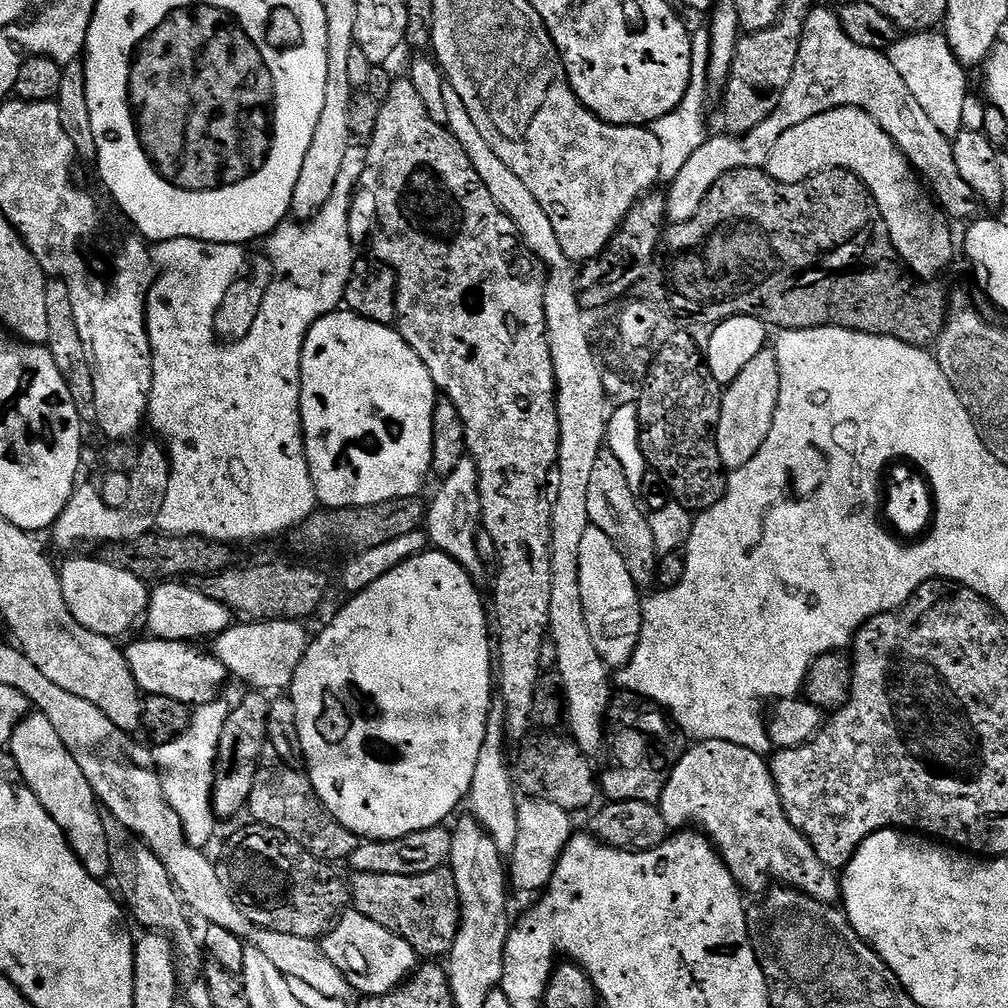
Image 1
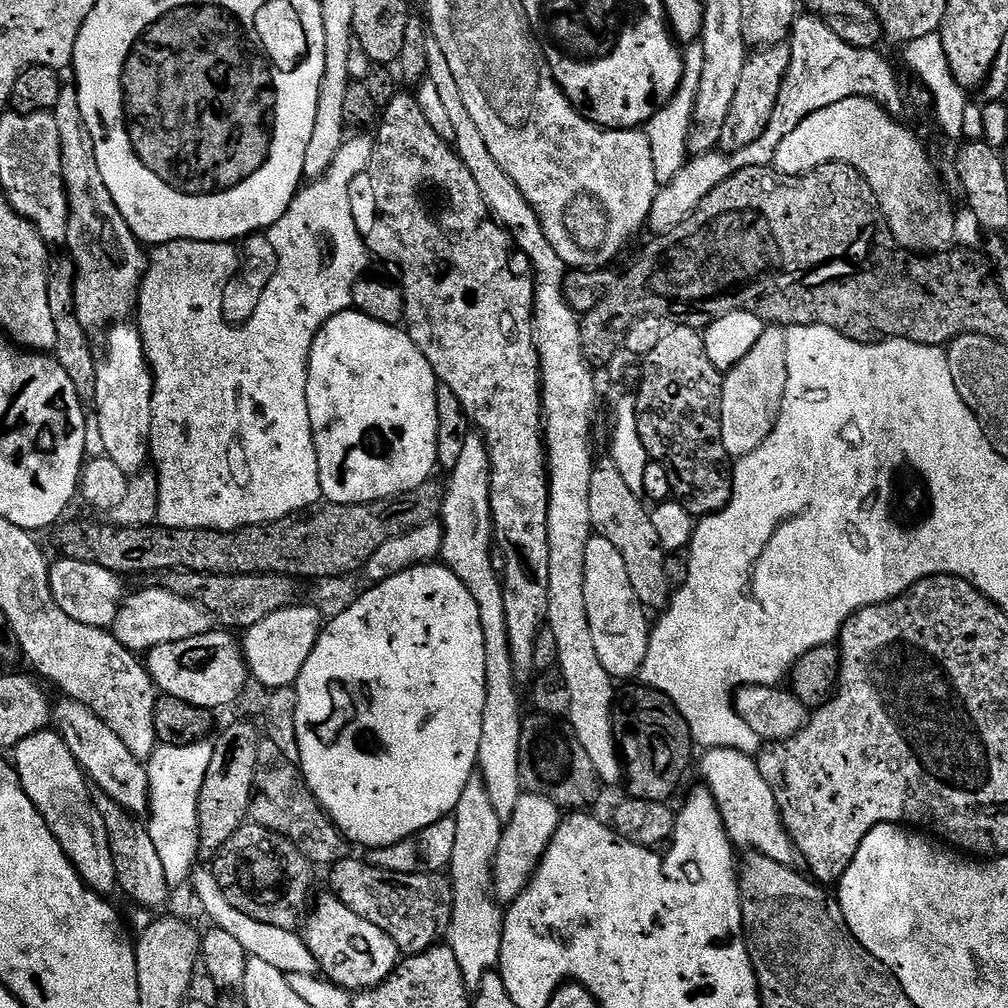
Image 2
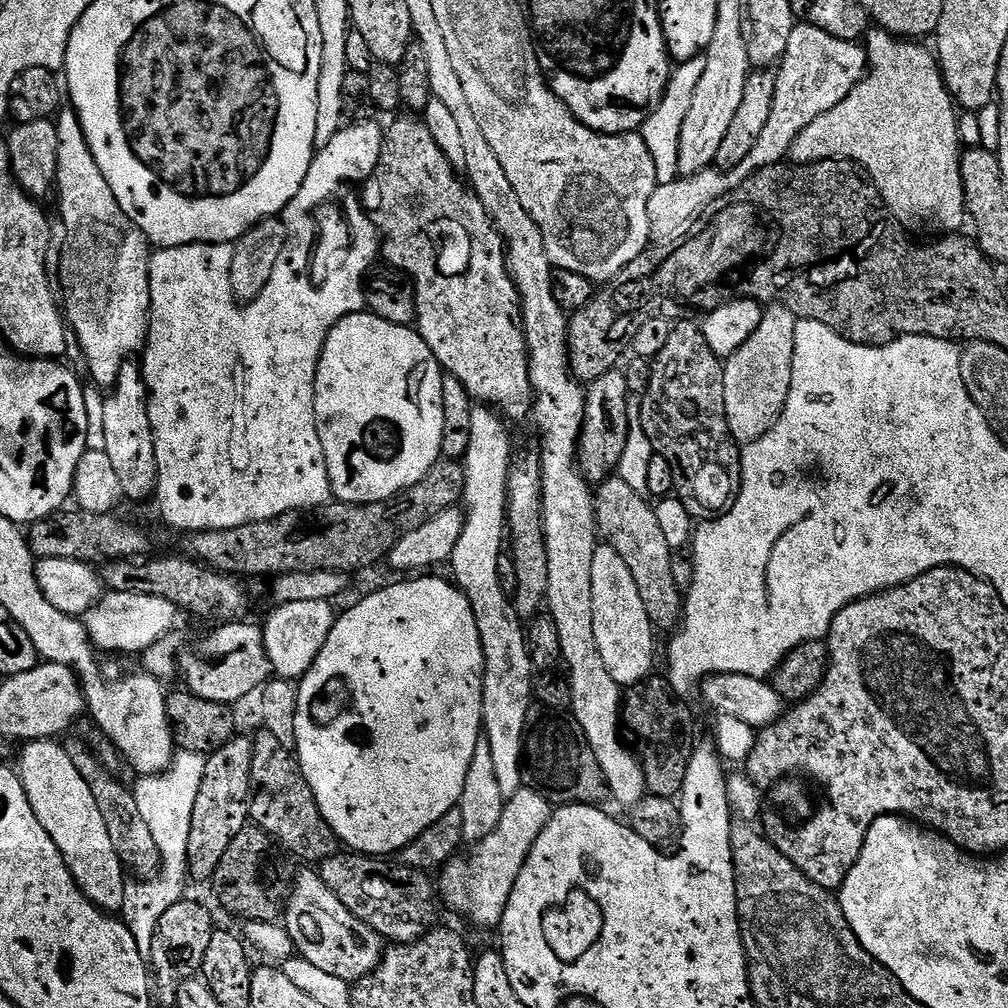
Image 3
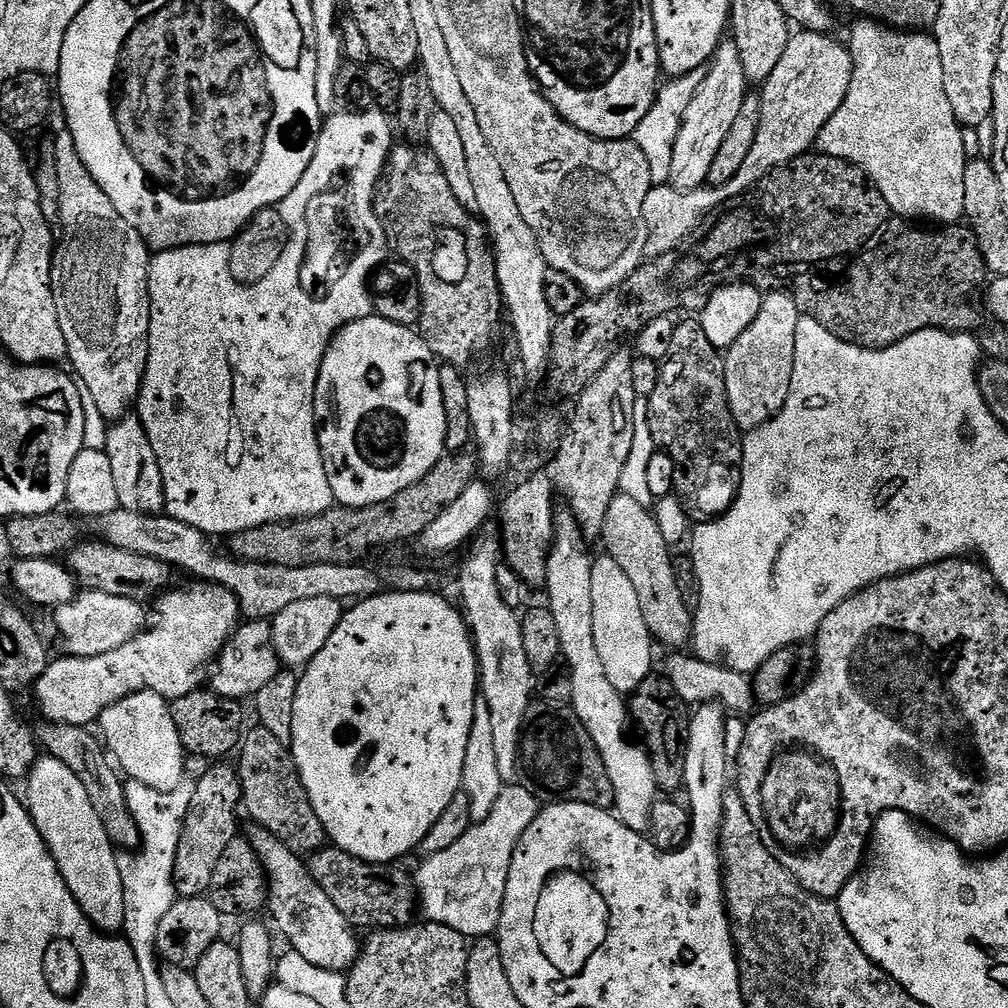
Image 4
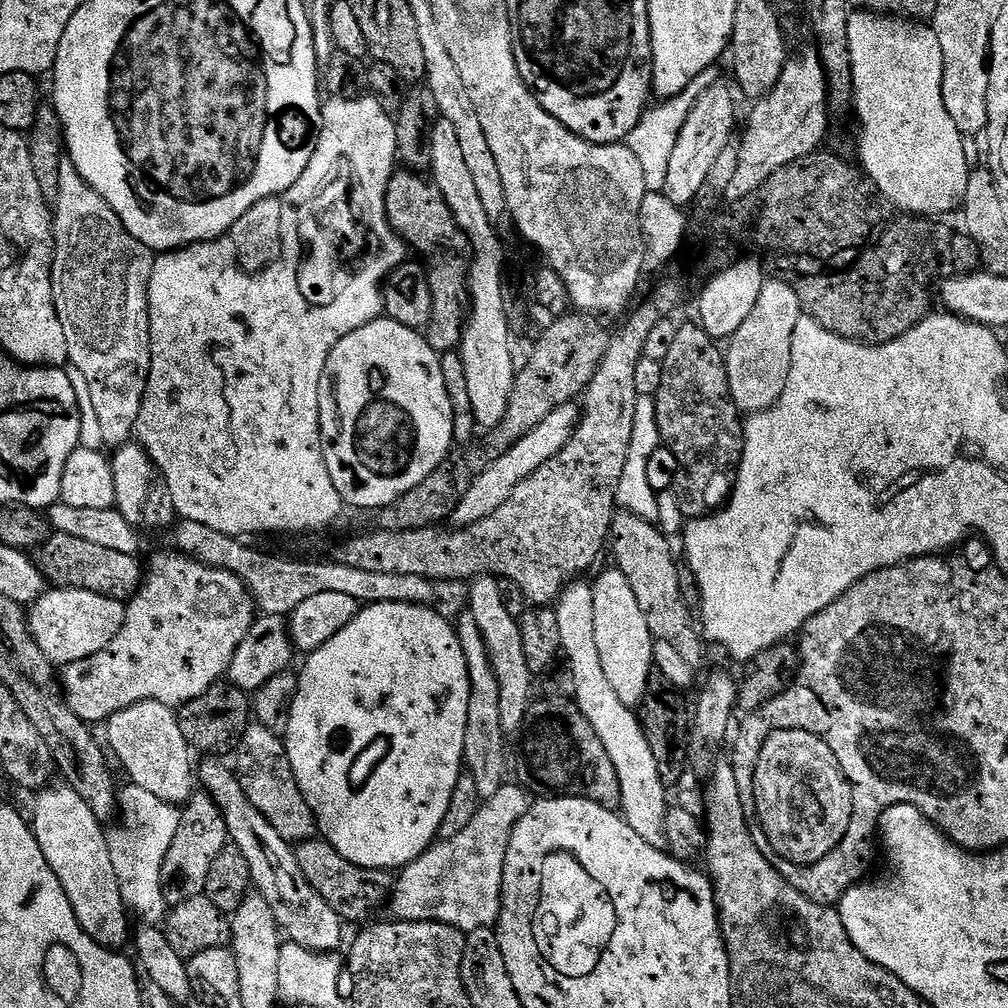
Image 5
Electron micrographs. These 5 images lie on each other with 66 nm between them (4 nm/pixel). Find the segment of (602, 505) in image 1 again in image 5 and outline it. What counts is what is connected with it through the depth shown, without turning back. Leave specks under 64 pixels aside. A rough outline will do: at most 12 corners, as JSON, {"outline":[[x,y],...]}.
{"outline":[[630,512],[610,552],[653,637],[696,670],[705,641],[682,602],[673,541]]}

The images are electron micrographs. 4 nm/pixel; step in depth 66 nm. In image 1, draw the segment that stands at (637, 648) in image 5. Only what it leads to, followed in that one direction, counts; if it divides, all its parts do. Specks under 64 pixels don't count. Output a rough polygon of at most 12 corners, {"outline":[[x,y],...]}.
{"outline":[[589,527],[578,549],[586,626],[602,662],[630,662],[642,592],[618,546]]}

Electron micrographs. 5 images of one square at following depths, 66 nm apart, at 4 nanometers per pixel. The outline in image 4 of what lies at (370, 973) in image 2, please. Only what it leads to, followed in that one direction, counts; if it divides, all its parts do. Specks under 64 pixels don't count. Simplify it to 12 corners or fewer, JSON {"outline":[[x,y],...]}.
{"outline":[[259,826],[271,923],[306,962],[347,973],[357,929],[307,863]]}

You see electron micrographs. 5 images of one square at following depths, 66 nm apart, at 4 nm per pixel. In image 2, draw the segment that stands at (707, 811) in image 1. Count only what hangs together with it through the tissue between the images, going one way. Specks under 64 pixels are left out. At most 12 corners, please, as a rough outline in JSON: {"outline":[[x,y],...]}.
{"outline":[[709,748],[698,768],[737,849],[795,865],[755,759]]}

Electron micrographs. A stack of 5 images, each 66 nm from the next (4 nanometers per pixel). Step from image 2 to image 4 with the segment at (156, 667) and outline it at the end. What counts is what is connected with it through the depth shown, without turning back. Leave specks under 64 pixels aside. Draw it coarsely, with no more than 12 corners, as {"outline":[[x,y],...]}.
{"outline":[[272,624],[237,627],[210,688],[244,702],[280,671]]}

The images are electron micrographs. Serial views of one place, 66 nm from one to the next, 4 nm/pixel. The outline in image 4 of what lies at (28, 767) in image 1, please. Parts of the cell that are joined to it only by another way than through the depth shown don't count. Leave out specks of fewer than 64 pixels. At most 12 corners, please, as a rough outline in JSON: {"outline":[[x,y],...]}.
{"outline":[[44,754],[28,813],[74,902],[123,933],[122,864],[78,778]]}

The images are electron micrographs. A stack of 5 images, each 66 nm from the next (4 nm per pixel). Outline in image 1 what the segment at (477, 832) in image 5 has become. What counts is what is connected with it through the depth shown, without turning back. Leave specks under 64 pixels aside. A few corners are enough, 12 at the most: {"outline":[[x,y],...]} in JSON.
{"outline":[[554,802],[517,803],[511,887],[543,893],[574,835]]}

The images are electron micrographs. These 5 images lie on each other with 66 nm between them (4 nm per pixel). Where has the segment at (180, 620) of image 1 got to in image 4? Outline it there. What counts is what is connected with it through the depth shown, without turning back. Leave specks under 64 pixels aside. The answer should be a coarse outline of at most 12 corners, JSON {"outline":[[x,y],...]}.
{"outline":[[81,591],[54,612],[69,656],[118,650],[145,631],[138,600]]}

